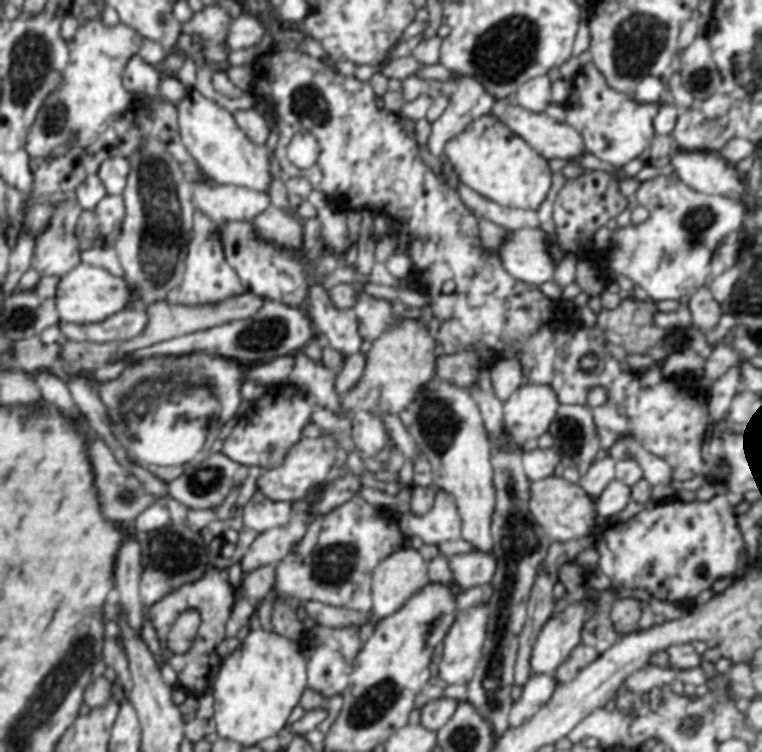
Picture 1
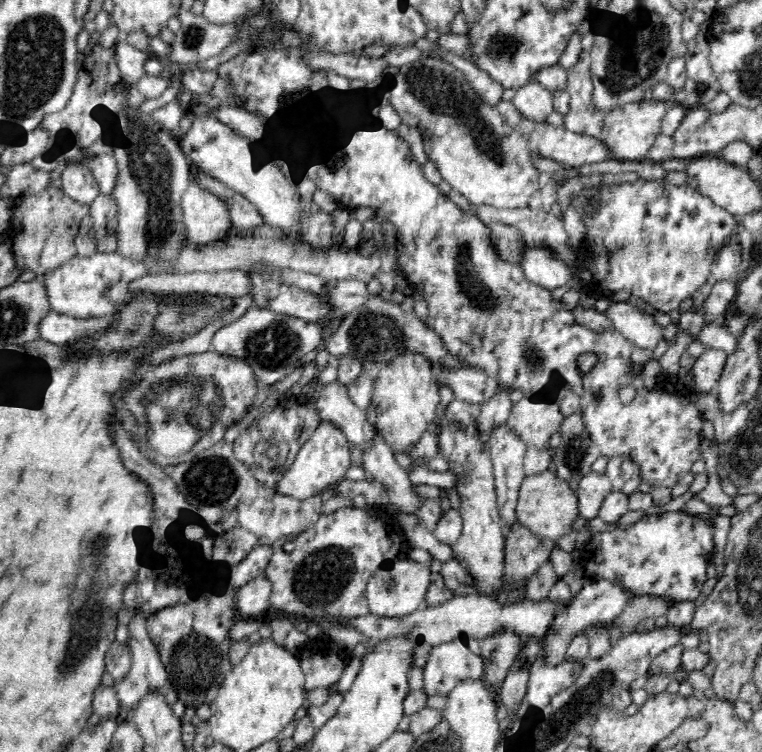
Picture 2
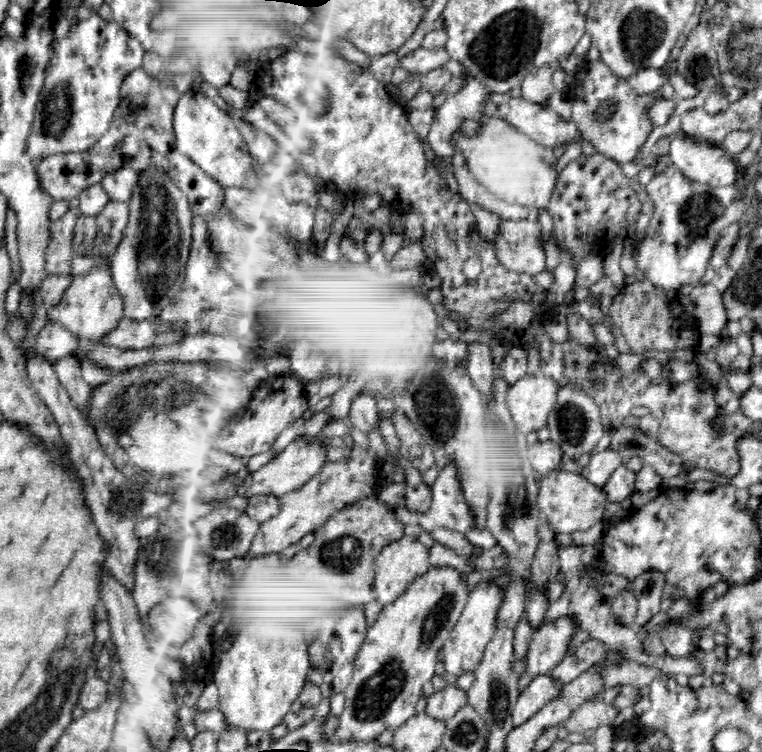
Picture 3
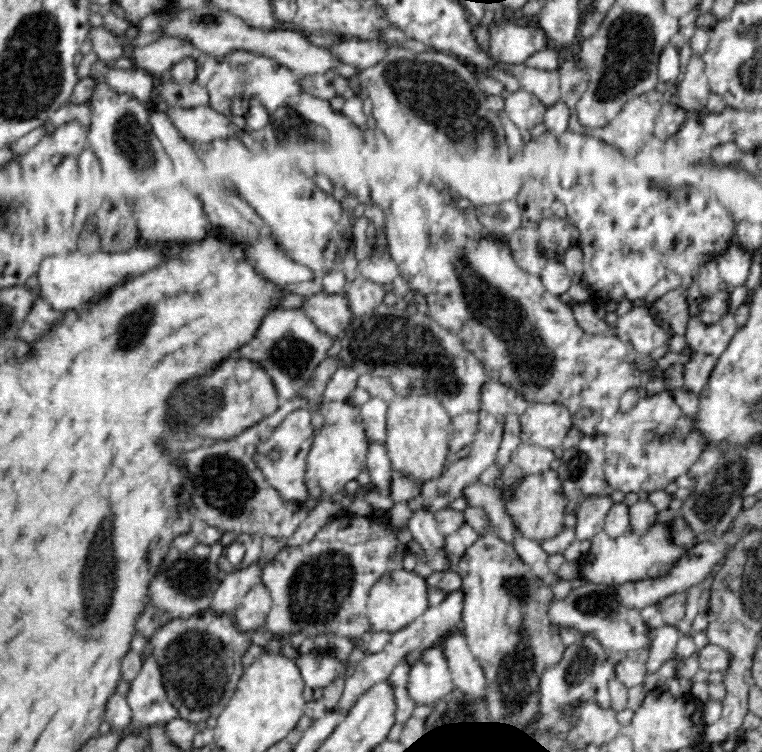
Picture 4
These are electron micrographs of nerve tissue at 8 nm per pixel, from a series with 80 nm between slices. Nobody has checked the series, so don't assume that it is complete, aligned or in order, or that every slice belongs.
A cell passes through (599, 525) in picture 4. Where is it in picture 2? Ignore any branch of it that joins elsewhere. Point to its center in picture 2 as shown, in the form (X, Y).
(591, 491)

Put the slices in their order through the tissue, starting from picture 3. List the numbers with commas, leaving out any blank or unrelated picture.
3, 1, 2, 4

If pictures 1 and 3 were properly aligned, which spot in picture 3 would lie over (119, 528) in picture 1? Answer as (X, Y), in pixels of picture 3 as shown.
(117, 535)

